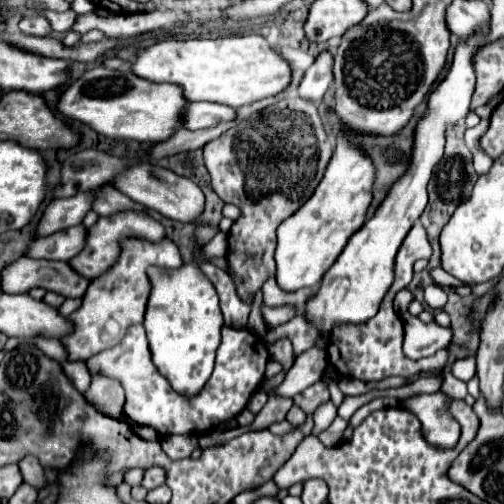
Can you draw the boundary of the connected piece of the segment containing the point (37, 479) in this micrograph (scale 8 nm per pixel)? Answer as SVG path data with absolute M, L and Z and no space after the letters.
M26 456L18 466L20 466L20 472L22 472L24 480L26 480L30 486L34 486L34 488L38 488L38 490L48 486L48 478L46 478L46 474L44 474L44 468L38 464L38 460Z

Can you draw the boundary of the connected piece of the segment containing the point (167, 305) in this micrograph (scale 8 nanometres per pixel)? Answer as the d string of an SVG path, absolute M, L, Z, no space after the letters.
M186 262L176 270L148 268L146 272L152 288L146 304L144 328L152 362L178 394L194 398L214 370L214 354L220 344L224 320L218 306L218 294L194 262Z

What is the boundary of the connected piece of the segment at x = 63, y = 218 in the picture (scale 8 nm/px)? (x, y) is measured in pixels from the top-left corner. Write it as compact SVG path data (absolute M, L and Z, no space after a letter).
M82 192L78 196L72 198L62 198L62 200L52 200L40 222L36 224L34 234L36 236L50 236L58 230L66 230L70 226L80 224L80 220L84 218L84 214L90 210L92 204L92 192Z

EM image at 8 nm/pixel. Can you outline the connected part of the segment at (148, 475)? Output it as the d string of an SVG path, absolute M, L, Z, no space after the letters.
M148 468L144 472L144 478L142 478L142 486L146 490L152 490L152 488L158 488L158 484L164 484L166 482L166 472L162 472L162 468Z

